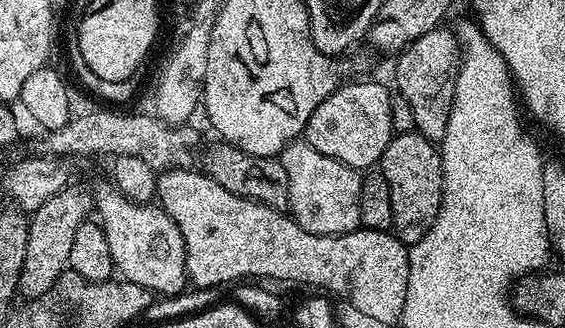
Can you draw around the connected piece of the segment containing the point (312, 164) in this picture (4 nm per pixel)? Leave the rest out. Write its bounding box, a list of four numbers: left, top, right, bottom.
[279,140,360,234]

